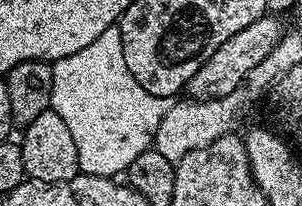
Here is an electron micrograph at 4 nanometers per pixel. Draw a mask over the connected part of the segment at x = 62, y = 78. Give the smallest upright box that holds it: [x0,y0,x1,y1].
[50,27,169,178]

